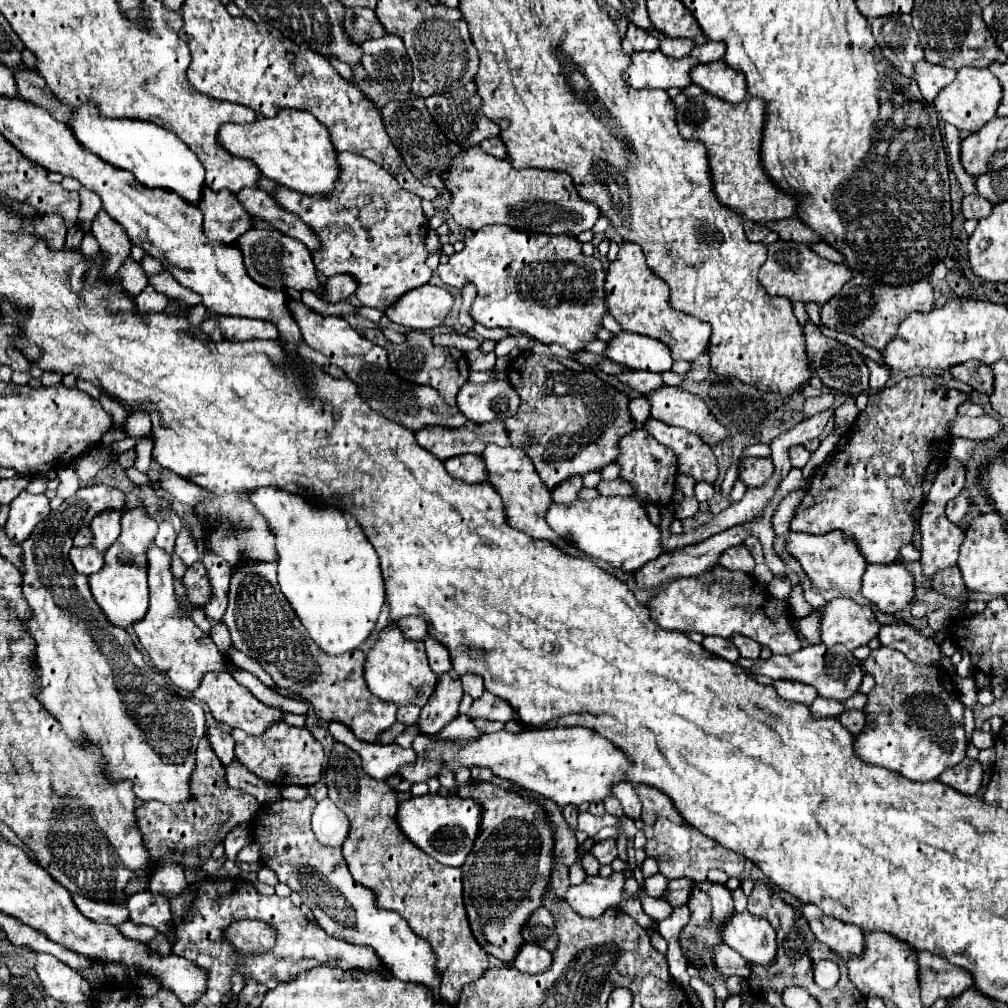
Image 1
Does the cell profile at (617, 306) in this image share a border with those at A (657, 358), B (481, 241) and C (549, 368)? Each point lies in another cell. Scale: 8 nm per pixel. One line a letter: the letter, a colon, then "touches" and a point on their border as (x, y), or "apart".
A: touches (653, 339)
B: touches (605, 293)
C: apart

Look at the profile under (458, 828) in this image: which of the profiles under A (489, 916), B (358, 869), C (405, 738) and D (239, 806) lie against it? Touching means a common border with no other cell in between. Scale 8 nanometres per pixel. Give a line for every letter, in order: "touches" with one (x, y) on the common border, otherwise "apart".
A: touches (480, 824)
B: touches (416, 844)
C: apart
D: apart

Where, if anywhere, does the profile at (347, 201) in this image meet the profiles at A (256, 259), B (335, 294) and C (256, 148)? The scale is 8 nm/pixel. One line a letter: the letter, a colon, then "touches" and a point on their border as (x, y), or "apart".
A: touches (313, 261)
B: touches (349, 275)
C: touches (318, 194)

